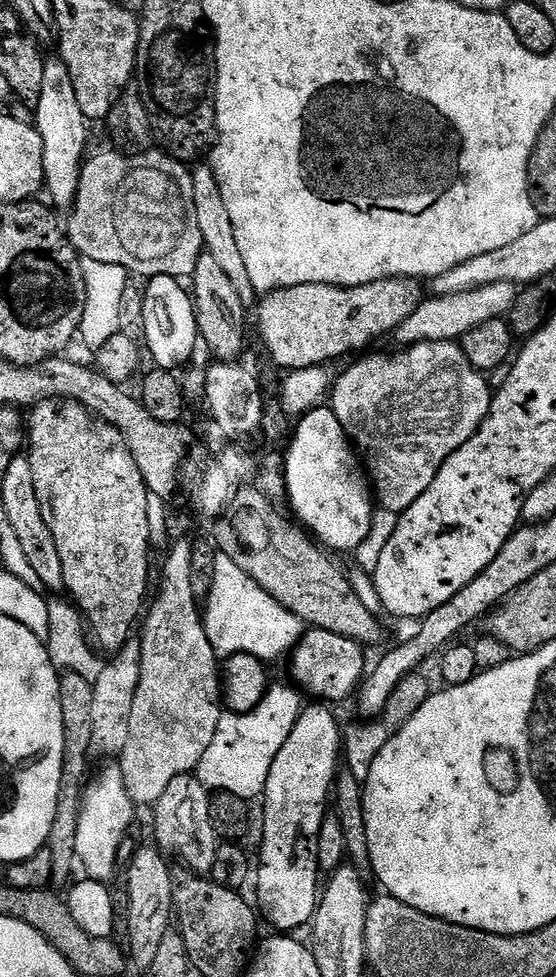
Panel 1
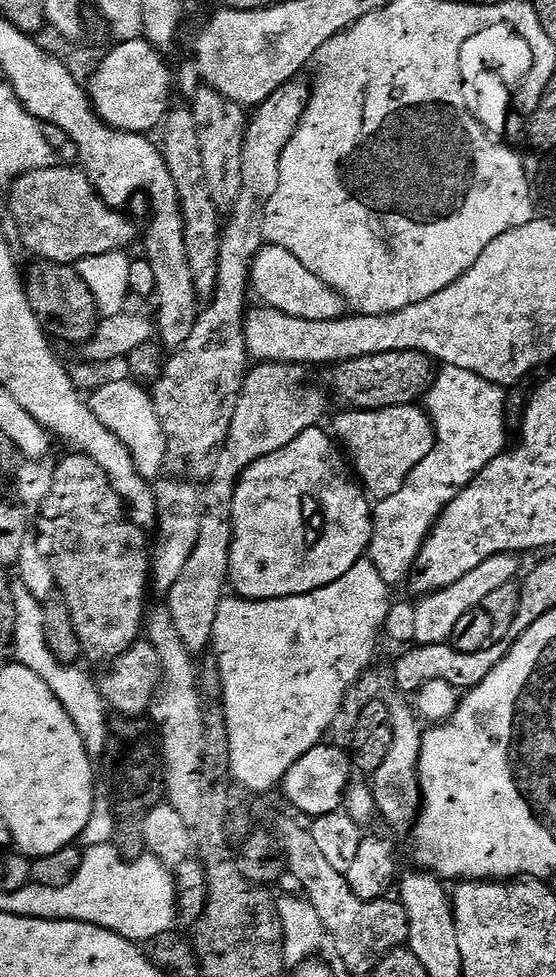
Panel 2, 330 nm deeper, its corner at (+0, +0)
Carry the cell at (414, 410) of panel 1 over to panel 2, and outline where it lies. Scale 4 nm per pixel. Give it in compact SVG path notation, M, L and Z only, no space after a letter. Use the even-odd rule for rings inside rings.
M416 404L340 411L344 412L336 416L335 439L342 445L365 493L377 501L390 498L390 494L398 494L414 466L418 466L418 462L422 462L436 444L436 427L431 416Z

